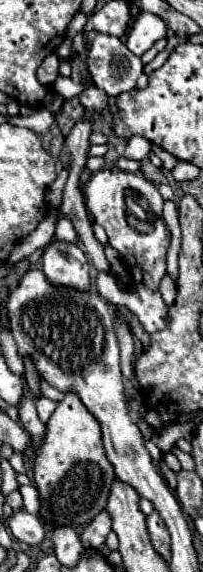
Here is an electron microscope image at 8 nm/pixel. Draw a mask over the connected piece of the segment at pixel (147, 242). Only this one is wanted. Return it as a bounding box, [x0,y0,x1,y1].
[85,170,169,334]

